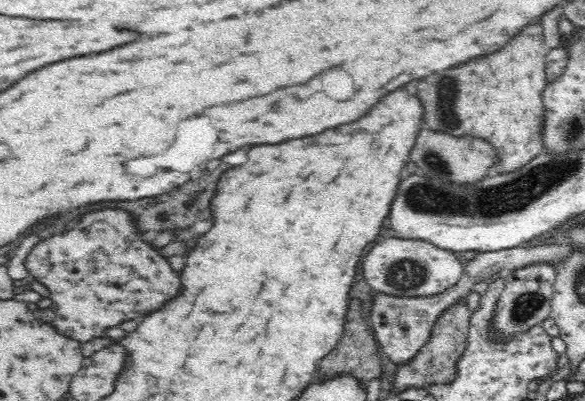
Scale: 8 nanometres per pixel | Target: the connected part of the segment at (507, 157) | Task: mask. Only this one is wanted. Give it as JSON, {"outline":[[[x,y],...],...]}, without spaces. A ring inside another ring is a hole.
{"outline":[[[540,23],[531,25],[519,31],[519,35],[515,35],[501,51],[453,71],[443,71],[443,75],[423,79],[421,97],[425,99],[429,111],[425,113],[423,127],[491,142],[499,152],[495,165],[498,173],[519,171],[525,167],[544,147],[544,95],[549,81],[547,53],[551,51],[545,39],[545,27]],[[447,83],[453,83],[453,91]],[[443,87],[447,87],[447,91],[443,91]]]}

